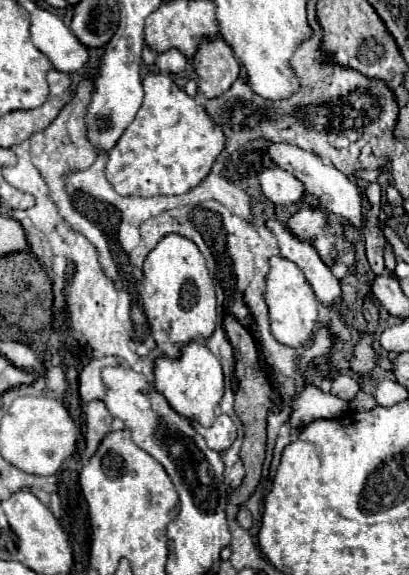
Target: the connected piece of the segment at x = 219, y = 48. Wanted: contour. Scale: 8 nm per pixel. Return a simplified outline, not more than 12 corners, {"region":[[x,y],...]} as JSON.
{"region":[[224,39],[204,41],[194,55],[198,91],[224,95],[240,63]]}

